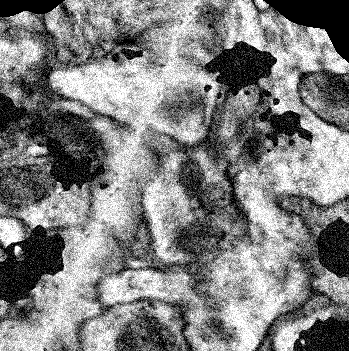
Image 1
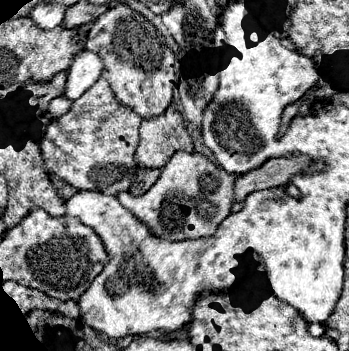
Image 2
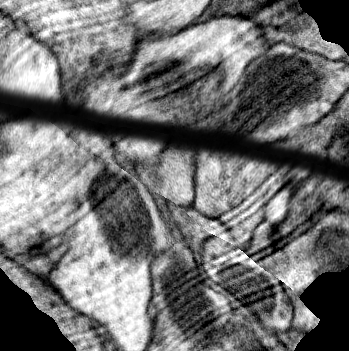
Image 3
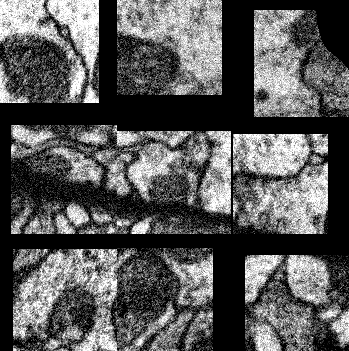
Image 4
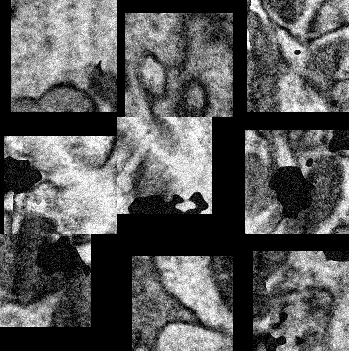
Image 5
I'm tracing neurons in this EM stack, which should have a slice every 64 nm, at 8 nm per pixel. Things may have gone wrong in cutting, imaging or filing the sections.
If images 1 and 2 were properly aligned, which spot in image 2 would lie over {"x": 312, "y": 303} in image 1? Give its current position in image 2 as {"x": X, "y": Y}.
{"x": 177, "y": 346}

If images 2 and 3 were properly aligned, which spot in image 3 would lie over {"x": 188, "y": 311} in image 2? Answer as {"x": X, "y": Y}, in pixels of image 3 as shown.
{"x": 135, "y": 50}

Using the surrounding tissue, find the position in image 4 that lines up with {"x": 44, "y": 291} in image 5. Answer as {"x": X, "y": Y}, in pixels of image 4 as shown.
{"x": 160, "y": 271}

